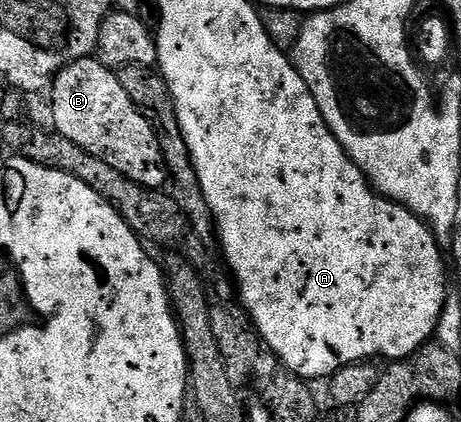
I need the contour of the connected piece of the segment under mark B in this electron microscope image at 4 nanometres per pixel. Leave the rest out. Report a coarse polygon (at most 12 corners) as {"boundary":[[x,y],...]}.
{"boundary":[[117,73],[54,78],[57,133],[149,190],[167,185],[152,124]]}

